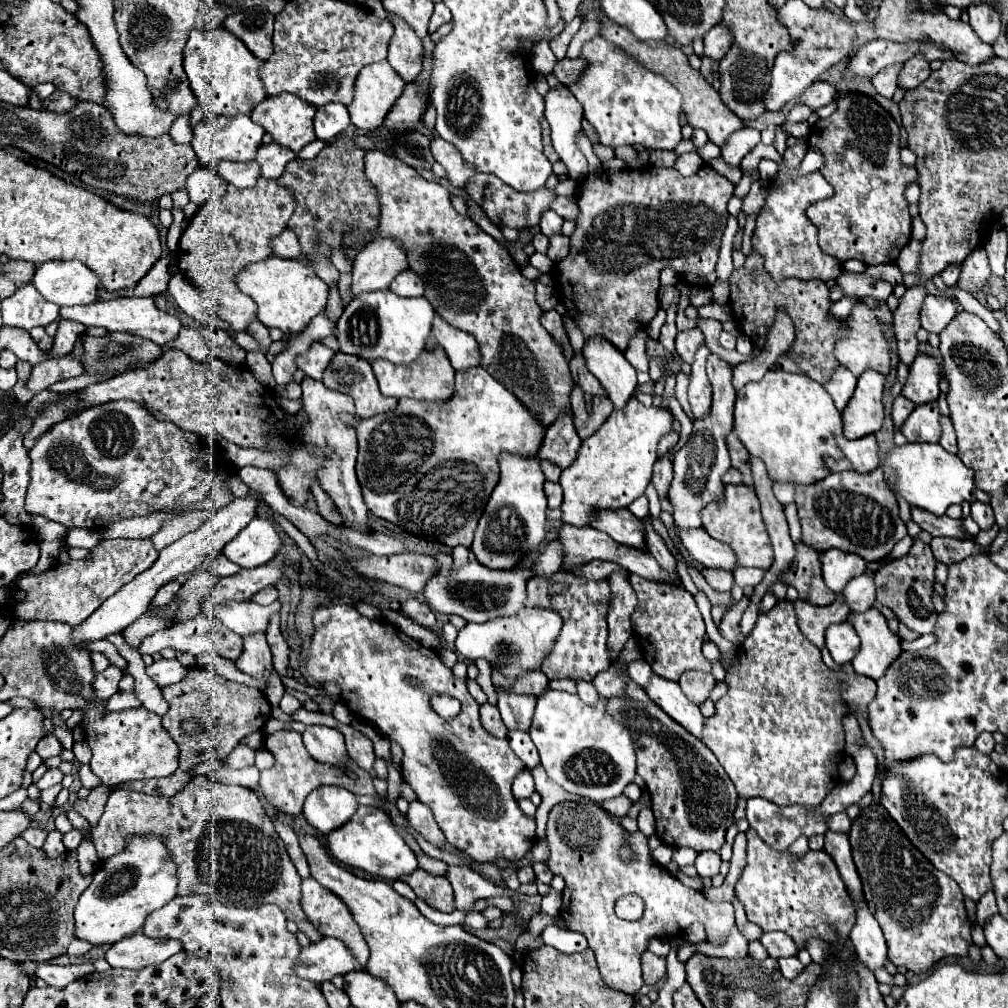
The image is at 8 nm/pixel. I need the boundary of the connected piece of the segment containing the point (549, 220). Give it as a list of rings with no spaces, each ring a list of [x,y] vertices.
[[[546,210],[546,214],[542,214],[542,222],[540,222],[540,232],[544,236],[554,236],[554,234],[560,234],[560,228],[562,228],[562,218],[554,212],[554,210]]]

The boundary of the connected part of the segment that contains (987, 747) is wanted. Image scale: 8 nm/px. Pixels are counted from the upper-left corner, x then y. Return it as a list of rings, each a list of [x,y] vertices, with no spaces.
[[[982,732],[982,734],[976,738],[974,746],[976,746],[980,752],[990,754],[990,752],[994,750],[994,738],[992,738],[992,734],[990,734],[990,732]]]

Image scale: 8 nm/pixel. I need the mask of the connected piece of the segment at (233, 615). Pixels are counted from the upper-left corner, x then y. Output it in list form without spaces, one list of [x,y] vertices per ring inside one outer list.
[[[212,598],[202,600],[204,614],[220,618],[224,626],[240,636],[264,632],[276,610],[280,610],[280,602],[274,602],[270,606],[260,606],[254,602],[230,602],[226,606],[218,606]]]

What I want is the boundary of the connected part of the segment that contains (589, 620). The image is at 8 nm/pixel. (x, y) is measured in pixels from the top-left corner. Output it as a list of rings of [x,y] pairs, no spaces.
[[[560,570],[554,578],[564,578],[570,586],[564,594],[548,596],[546,586],[548,580],[542,578],[530,578],[526,584],[526,606],[534,608],[554,608],[564,620],[564,626],[560,630],[560,636],[556,638],[550,654],[546,656],[546,662],[542,662],[542,672],[550,680],[570,678],[570,680],[592,680],[598,672],[606,670],[610,664],[606,640],[608,640],[608,626],[606,626],[606,612],[610,602],[610,588],[606,580],[580,580],[576,576],[568,576],[570,572]]]

